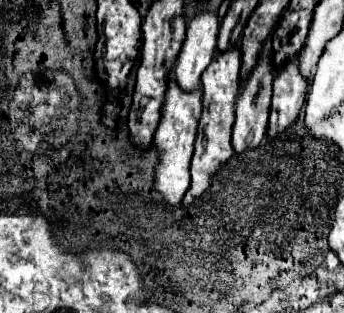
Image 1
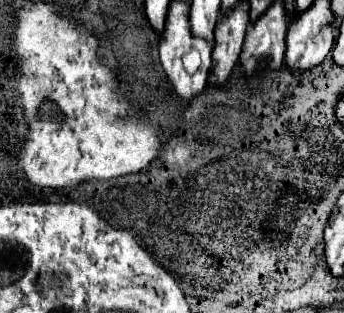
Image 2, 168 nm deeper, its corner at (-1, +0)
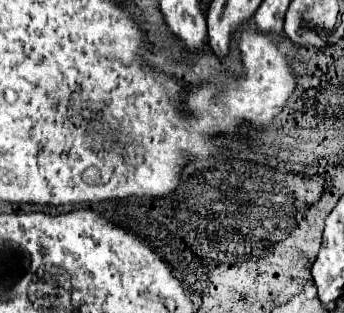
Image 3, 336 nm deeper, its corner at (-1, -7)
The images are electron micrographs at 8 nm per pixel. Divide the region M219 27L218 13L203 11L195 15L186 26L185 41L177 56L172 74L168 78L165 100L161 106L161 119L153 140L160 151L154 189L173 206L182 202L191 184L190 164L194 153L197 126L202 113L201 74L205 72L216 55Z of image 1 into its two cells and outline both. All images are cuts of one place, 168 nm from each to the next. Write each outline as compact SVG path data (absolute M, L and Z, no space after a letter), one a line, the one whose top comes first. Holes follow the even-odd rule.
M203 11L188 22L185 41L172 71L184 92L200 86L201 74L217 52L219 27L220 18L213 11Z
M171 74L168 78L165 100L161 106L161 119L155 131L154 144L160 151L160 161L156 165L154 189L170 205L182 202L185 192L191 184L190 164L194 153L197 126L202 113L203 88L198 86L194 91L184 92Z

